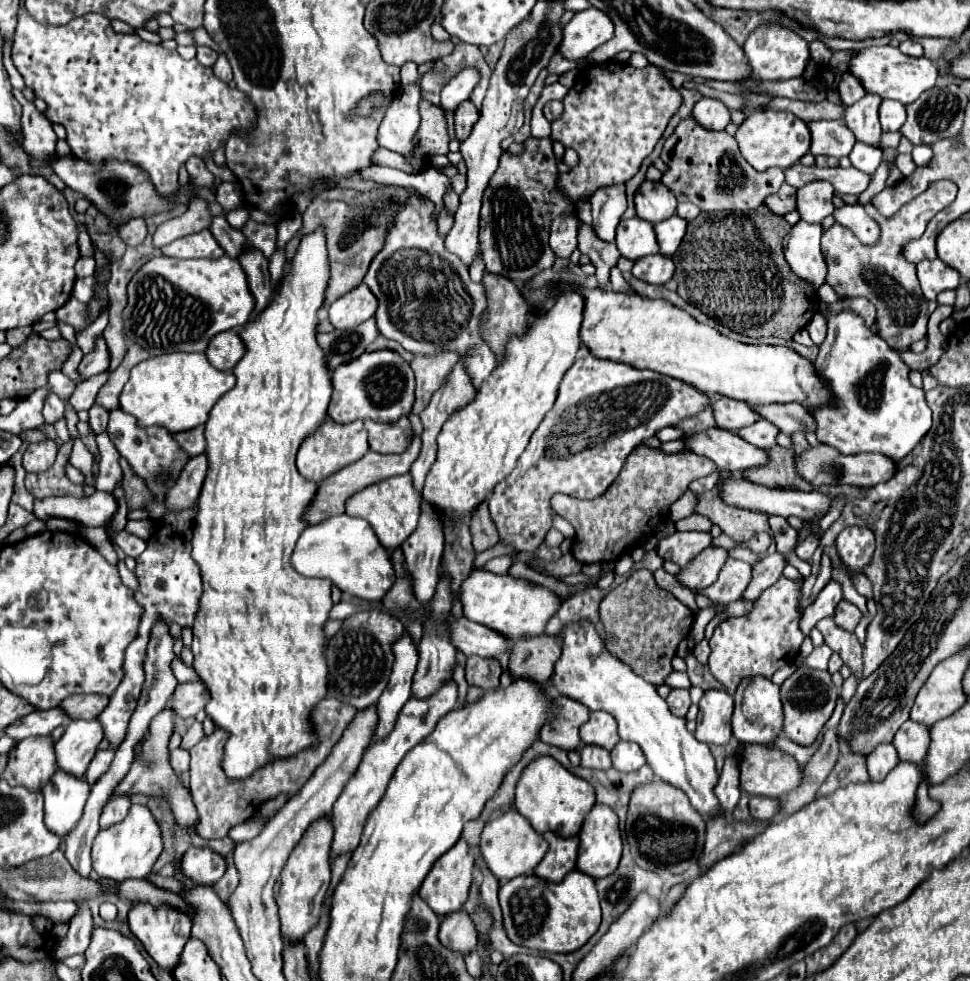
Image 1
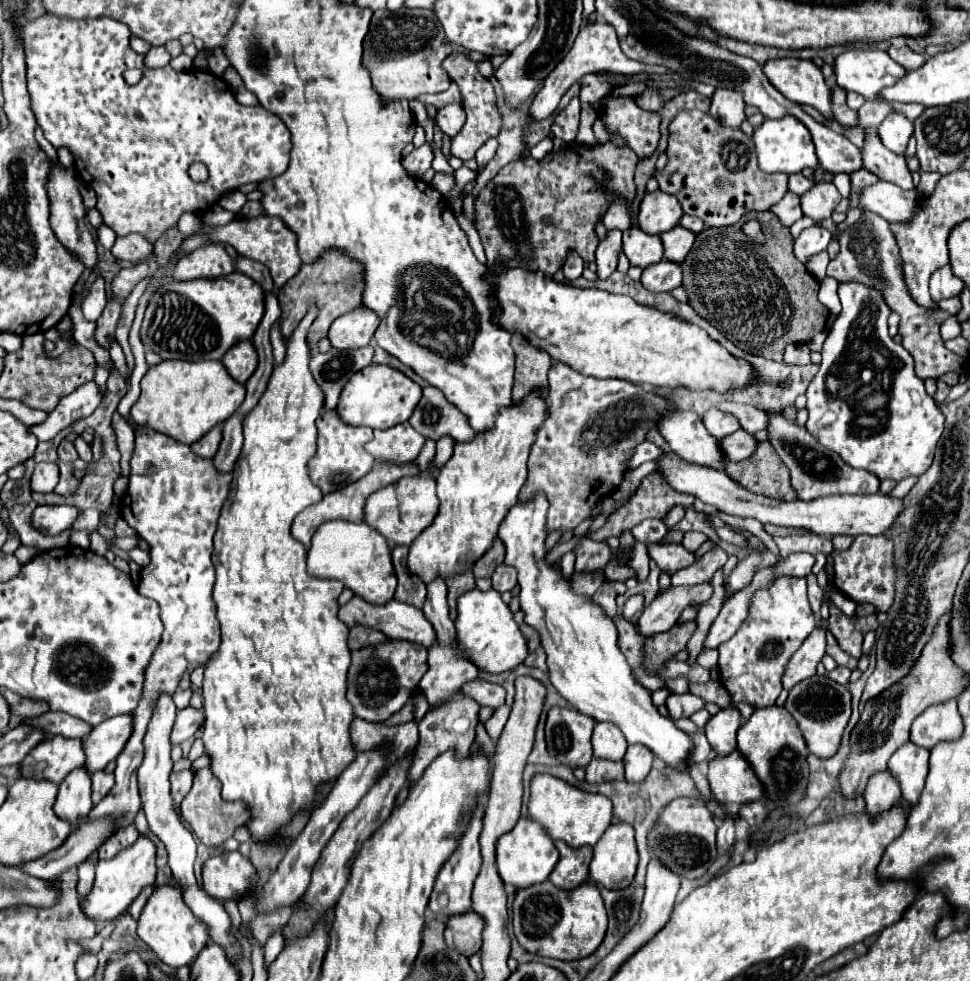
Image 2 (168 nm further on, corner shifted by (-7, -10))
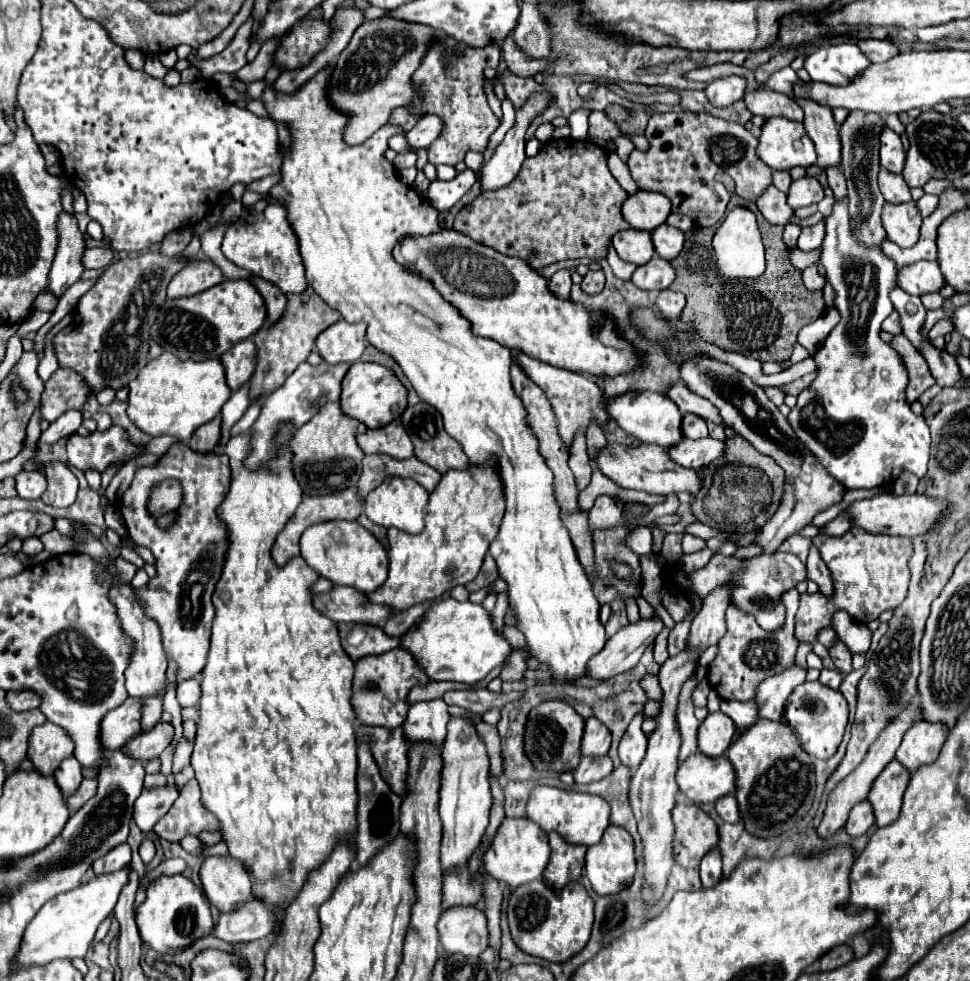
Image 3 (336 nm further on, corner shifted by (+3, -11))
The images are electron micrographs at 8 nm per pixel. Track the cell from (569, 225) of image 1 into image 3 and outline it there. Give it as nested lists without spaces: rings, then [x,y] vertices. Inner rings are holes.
[[[561,269],[553,275],[553,279],[549,281],[549,289],[553,295],[557,295],[559,299],[569,299],[569,291],[571,291],[571,273],[567,269]]]

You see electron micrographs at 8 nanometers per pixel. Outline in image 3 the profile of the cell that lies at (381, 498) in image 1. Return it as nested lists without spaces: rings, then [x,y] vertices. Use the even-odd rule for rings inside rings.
[[[387,477],[377,489],[373,489],[365,499],[365,515],[383,527],[397,527],[405,533],[421,533],[425,519],[423,509],[429,501],[429,493],[413,479],[401,479],[401,477]]]

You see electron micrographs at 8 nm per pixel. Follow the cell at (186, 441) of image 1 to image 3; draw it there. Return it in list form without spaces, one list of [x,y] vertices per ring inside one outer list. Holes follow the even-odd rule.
[[[221,415],[201,425],[189,439],[189,447],[199,453],[209,453],[221,439]]]

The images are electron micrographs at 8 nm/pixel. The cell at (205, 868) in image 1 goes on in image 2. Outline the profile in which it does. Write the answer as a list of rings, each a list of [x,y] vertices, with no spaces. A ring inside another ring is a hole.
[[[223,852],[203,864],[203,888],[207,894],[227,900],[243,898],[255,882],[255,868],[239,852]]]

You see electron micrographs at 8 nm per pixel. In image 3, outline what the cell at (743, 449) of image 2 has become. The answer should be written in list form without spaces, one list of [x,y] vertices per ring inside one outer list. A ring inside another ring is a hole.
[[[711,437],[705,439],[681,439],[681,443],[667,449],[669,459],[685,469],[699,469],[715,461],[725,453],[725,441],[717,441]]]

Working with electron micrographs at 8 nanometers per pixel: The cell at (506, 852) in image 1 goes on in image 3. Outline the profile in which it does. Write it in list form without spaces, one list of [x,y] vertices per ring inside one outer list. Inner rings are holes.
[[[505,817],[503,823],[497,829],[495,839],[491,841],[485,857],[485,867],[487,871],[497,879],[507,883],[511,889],[517,889],[525,883],[531,883],[541,877],[547,861],[549,861],[549,843],[547,843],[547,833],[527,817],[521,819],[509,819]]]

